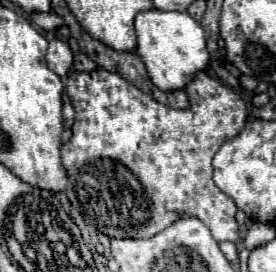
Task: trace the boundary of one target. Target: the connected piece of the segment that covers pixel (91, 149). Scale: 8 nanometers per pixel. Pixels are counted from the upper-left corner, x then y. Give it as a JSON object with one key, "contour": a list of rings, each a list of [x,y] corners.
{"contour":[[[96,69],[96,71],[90,71],[90,73],[78,73],[78,71],[70,71],[68,73],[68,79],[66,79],[66,95],[70,99],[70,103],[74,105],[74,111],[76,111],[76,119],[74,119],[74,125],[72,125],[72,139],[60,149],[60,155],[62,155],[62,167],[66,171],[66,177],[68,177],[68,185],[66,185],[66,195],[72,203],[72,211],[78,211],[84,221],[92,227],[96,227],[100,233],[108,235],[108,237],[152,237],[156,235],[158,231],[162,231],[164,227],[168,227],[170,223],[174,223],[176,219],[180,217],[196,217],[200,219],[210,231],[212,231],[212,237],[216,241],[236,241],[238,239],[238,223],[234,219],[236,215],[236,205],[234,201],[224,195],[212,181],[212,159],[216,155],[216,151],[220,149],[222,143],[234,139],[236,135],[240,135],[240,131],[244,129],[246,125],[246,117],[248,117],[248,107],[244,103],[244,99],[240,97],[238,91],[226,87],[224,83],[220,83],[218,79],[210,77],[208,73],[204,71],[198,71],[192,81],[188,83],[188,87],[192,87],[192,97],[190,97],[190,107],[188,109],[182,109],[182,111],[176,111],[176,109],[170,109],[168,105],[162,105],[158,101],[154,101],[150,95],[142,93],[138,87],[134,87],[132,83],[128,83],[126,79],[122,79],[118,73],[110,73],[106,69]]]}

